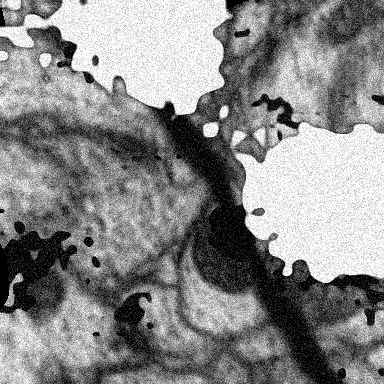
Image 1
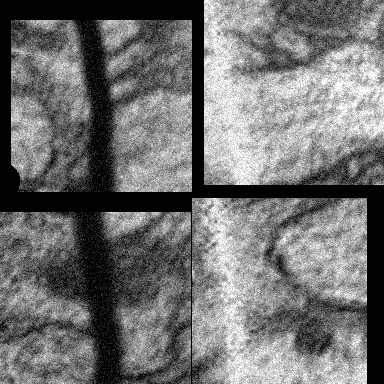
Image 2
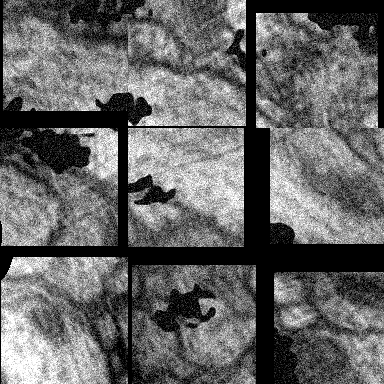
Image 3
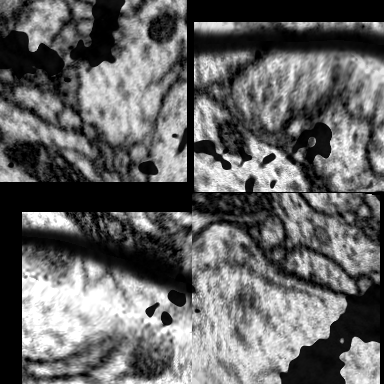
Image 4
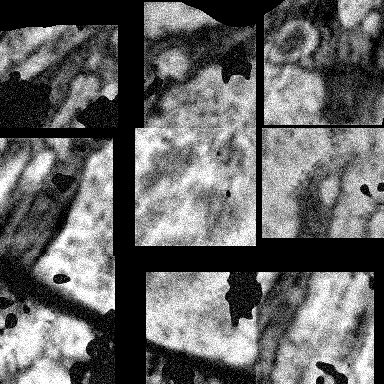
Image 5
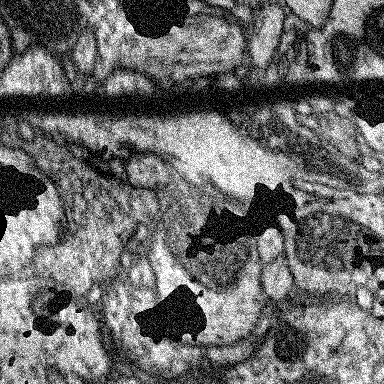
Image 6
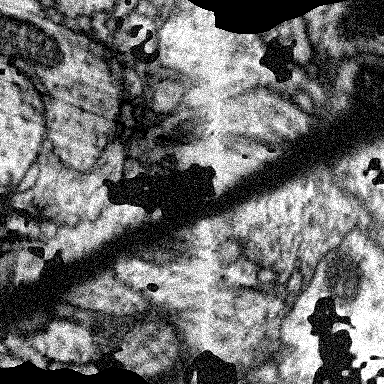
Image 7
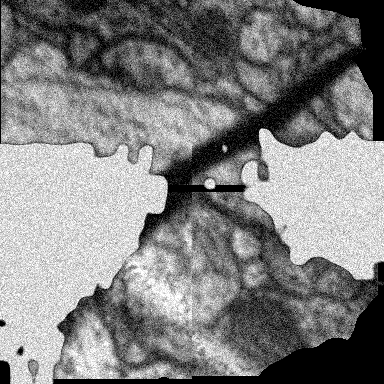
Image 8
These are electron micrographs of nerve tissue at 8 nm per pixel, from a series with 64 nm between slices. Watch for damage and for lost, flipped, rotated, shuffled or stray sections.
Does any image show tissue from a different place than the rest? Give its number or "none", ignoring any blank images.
5

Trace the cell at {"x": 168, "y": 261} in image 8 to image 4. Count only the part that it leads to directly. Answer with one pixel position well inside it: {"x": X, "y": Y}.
{"x": 368, "y": 98}

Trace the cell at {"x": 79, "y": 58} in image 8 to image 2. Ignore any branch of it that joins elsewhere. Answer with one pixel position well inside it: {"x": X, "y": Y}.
{"x": 288, "y": 42}

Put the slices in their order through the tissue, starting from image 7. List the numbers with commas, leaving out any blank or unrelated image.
7, 1, 6, 4, 2, 3, 8

